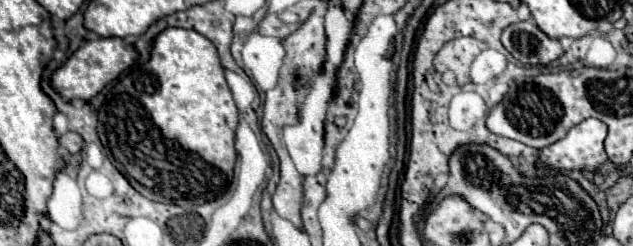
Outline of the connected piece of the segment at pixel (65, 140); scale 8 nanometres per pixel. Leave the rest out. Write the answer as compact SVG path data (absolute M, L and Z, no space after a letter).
M66 132L66 134L62 134L62 136L58 138L58 142L60 142L62 148L66 148L66 150L72 152L72 154L80 152L80 148L82 148L82 144L84 144L82 136L76 134L76 132Z

